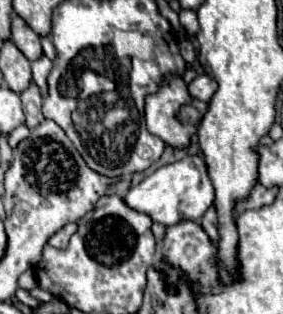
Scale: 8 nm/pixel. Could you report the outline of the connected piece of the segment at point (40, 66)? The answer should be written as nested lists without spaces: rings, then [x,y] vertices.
[[[41,55],[39,59],[31,61],[31,69],[33,69],[33,81],[41,87],[43,95],[47,91],[47,75],[51,71],[51,59],[47,55]]]

